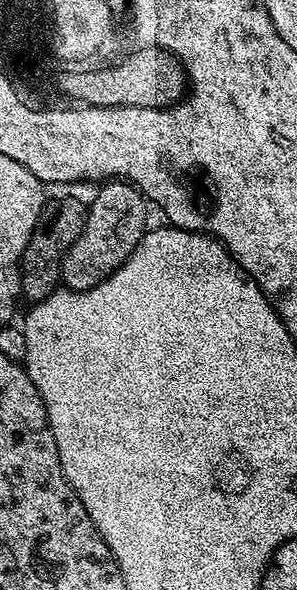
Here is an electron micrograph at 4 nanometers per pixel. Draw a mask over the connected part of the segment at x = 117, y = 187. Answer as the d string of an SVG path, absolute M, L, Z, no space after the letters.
M109 179L98 189L101 190L98 191L97 198L93 202L91 200L88 202L83 231L79 235L79 239L75 239L75 243L71 243L61 264L61 280L66 289L90 289L103 283L103 279L111 276L133 254L135 247L147 232L147 224L145 225L147 202L144 193L136 185L124 179Z

